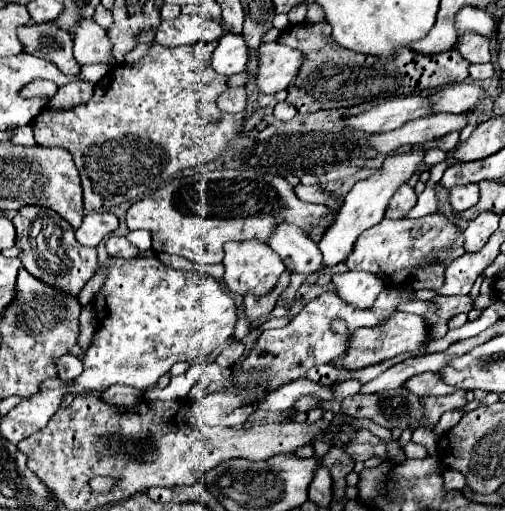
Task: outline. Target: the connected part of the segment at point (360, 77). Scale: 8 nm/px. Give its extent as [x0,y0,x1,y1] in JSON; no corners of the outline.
[278,22,468,114]

